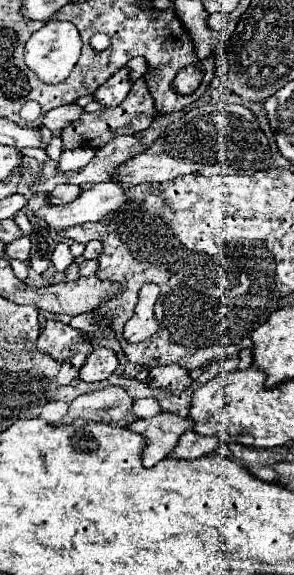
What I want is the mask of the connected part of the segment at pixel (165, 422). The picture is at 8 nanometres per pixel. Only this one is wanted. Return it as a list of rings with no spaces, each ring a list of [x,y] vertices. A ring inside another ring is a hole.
[[[161,412],[153,418],[137,420],[127,428],[143,434],[149,440],[143,452],[143,466],[151,468],[153,464],[157,464],[159,460],[163,460],[167,454],[173,452],[175,444],[179,442],[179,436],[189,428],[193,428],[193,420],[191,416],[181,418],[179,414],[173,412]]]

